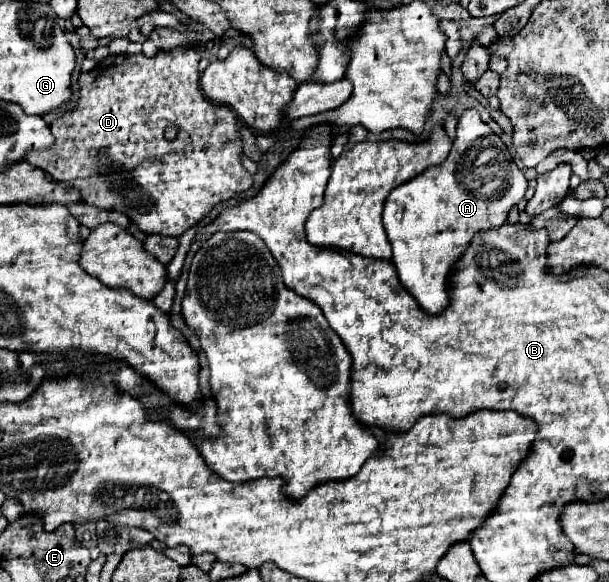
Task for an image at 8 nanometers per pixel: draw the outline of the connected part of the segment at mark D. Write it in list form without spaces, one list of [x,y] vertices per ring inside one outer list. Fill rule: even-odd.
[[[180,46],[174,48],[170,52],[158,52],[156,56],[148,58],[144,54],[118,54],[118,56],[108,56],[104,58],[96,68],[92,68],[90,72],[82,72],[78,78],[78,104],[64,112],[62,116],[58,116],[50,130],[54,134],[54,144],[46,150],[38,150],[38,152],[28,152],[24,156],[26,162],[46,170],[52,178],[68,182],[70,186],[74,186],[80,192],[80,200],[84,204],[102,208],[102,210],[116,210],[126,214],[142,232],[150,232],[150,234],[170,234],[170,236],[178,236],[182,234],[186,228],[194,226],[196,222],[200,222],[214,204],[232,198],[238,192],[244,192],[252,186],[252,174],[248,170],[244,170],[244,166],[240,164],[240,154],[242,154],[242,142],[238,136],[238,128],[236,128],[236,114],[224,106],[224,104],[214,104],[210,98],[204,96],[202,88],[198,88],[198,52],[192,46]],[[168,126],[176,126],[178,134],[174,140],[166,140],[164,132]]]

